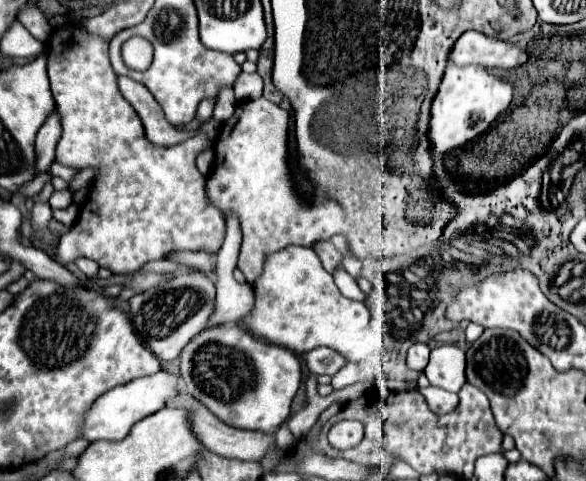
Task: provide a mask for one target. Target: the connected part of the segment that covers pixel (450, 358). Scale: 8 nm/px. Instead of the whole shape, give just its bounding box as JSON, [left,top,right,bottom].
[425,345,465,393]

